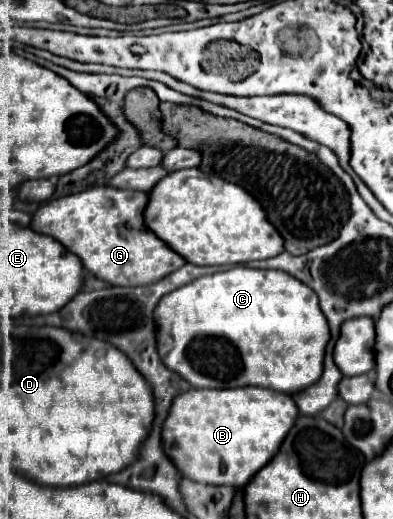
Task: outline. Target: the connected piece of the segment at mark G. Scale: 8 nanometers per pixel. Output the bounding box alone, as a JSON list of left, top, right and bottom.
[30,186,186,286]

